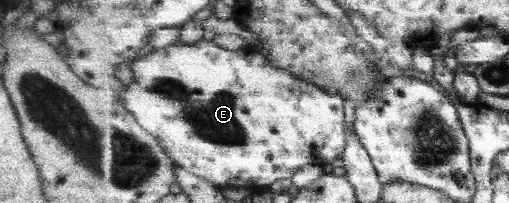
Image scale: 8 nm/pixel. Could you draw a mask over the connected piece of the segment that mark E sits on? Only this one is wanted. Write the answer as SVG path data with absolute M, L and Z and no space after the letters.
M200 40L195 44L178 42L176 45L171 45L162 49L156 49L146 57L140 58L133 62L128 69L129 74L125 80L119 84L123 100L126 102L128 109L135 115L145 127L150 131L162 144L165 151L171 159L183 167L183 169L198 174L201 178L206 178L209 182L214 183L217 187L270 187L275 182L283 180L283 178L295 178L295 174L305 168L307 164L325 165L332 164L335 160L344 159L349 138L347 138L347 113L346 113L346 98L341 94L331 94L321 86L298 78L290 70L283 70L281 66L277 66L271 62L266 55L251 47L241 50L227 50L221 48L214 40Z

